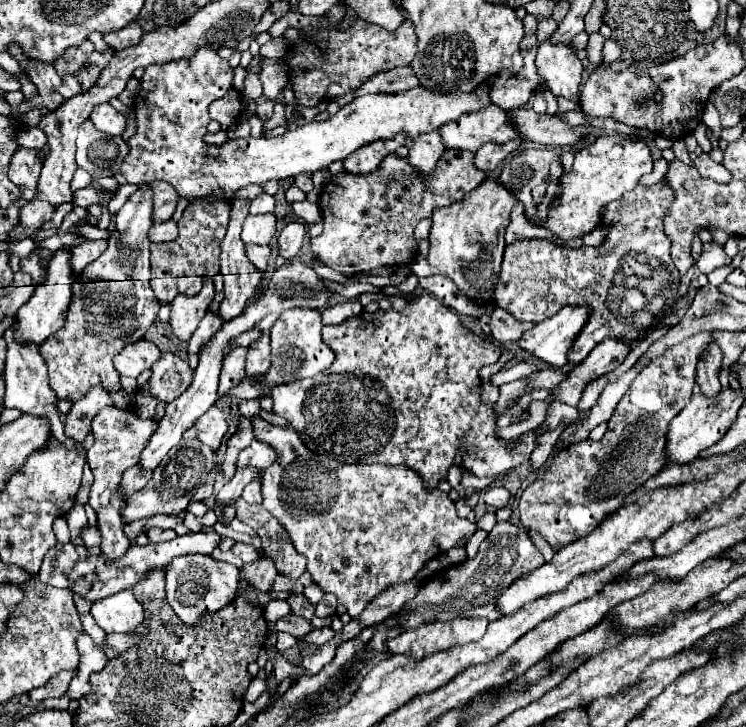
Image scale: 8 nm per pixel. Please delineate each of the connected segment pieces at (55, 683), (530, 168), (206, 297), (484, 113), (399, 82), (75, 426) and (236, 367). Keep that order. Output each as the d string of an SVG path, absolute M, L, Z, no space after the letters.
M72 670L72 672L58 672L54 678L50 678L42 688L38 690L32 690L30 692L30 698L32 700L46 700L46 698L60 698L66 690L68 690L68 684L70 680L78 674L78 670Z
M526 148L506 158L500 180L524 204L528 218L538 220L546 216L546 206L534 204L532 188L542 184L548 174L552 180L558 180L562 172L562 160L556 152L546 148Z
M212 280L204 282L202 292L198 296L186 298L184 294L180 294L178 298L174 298L168 324L172 328L172 334L178 340L190 340L190 334L196 330L198 322L204 318L212 298L214 298L214 284L212 284Z
M490 104L472 114L462 114L458 120L448 122L440 128L446 148L478 150L486 142L506 144L520 138L520 132L510 122L510 114L502 108Z
M404 66L398 70L388 70L386 74L376 74L374 78L368 78L354 92L354 98L364 96L364 94L398 94L416 86L418 86L418 78L410 74L410 66Z
M96 386L84 400L78 400L72 406L70 414L66 416L65 434L83 445L86 436L90 434L90 424L94 416L106 406L112 406L112 398L106 394L106 390L100 390L100 386Z
M236 348L226 358L226 362L222 366L222 374L220 374L220 390L218 390L220 398L224 398L226 390L238 386L246 378L246 370L244 370L246 352L248 352L248 348Z

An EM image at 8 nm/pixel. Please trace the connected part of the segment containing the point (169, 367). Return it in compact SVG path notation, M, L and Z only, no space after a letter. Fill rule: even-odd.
M166 352L152 366L150 390L148 392L158 402L170 404L182 392L188 390L188 386L192 384L192 376L194 376L194 370L188 366L186 360L182 360L178 354Z

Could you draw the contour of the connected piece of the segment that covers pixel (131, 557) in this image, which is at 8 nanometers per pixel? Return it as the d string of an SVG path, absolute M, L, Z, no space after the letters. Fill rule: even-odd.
M188 532L188 534L182 534L182 536L176 536L174 540L170 542L162 542L162 544L148 544L148 546L130 546L130 550L126 552L124 558L120 558L118 562L106 562L106 558L100 558L98 556L86 556L84 560L78 560L72 574L68 576L68 582L70 582L70 590L90 602L96 602L96 600L102 600L102 598L108 598L120 590L124 590L126 586L134 586L136 582L140 582L148 570L152 570L154 566L166 566L172 558L176 556L184 556L184 554L212 554L214 548L220 546L222 542L222 534L218 532Z

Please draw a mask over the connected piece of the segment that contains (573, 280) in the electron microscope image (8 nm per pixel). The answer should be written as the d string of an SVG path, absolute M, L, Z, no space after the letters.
M660 182L656 186L638 186L620 200L606 204L602 224L608 228L608 240L600 248L572 250L554 246L548 240L524 238L506 246L498 284L494 288L496 306L508 310L518 320L546 320L564 304L590 304L590 322L574 340L568 360L584 360L590 350L606 338L640 340L648 328L656 328L656 314L670 310L678 300L678 270L672 266L670 240L664 234L662 218L670 208L674 194Z

